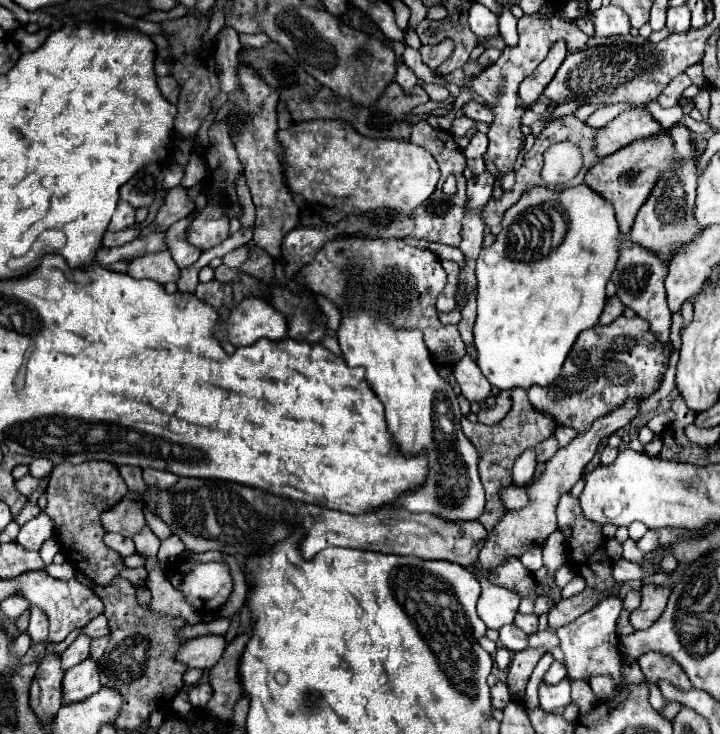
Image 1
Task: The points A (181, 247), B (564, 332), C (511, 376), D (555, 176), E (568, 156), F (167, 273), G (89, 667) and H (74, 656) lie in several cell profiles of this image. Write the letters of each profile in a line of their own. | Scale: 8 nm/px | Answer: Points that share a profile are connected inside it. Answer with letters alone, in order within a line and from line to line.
A
B C
D E
F
G
H

